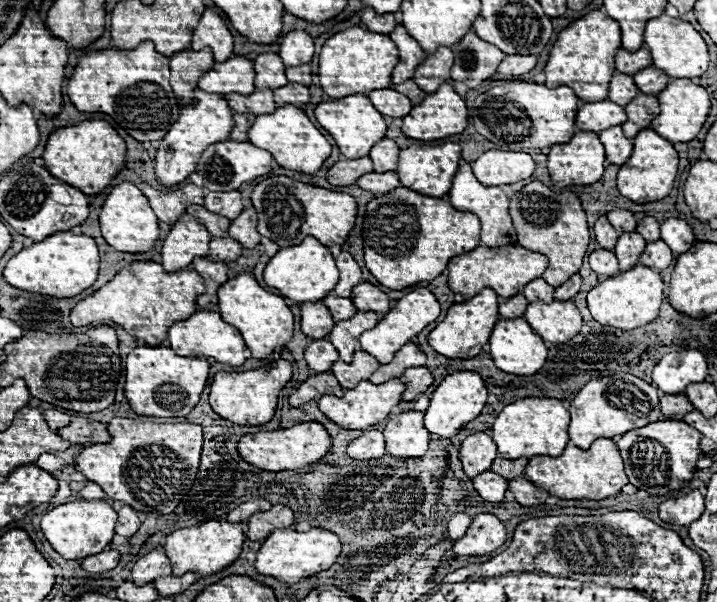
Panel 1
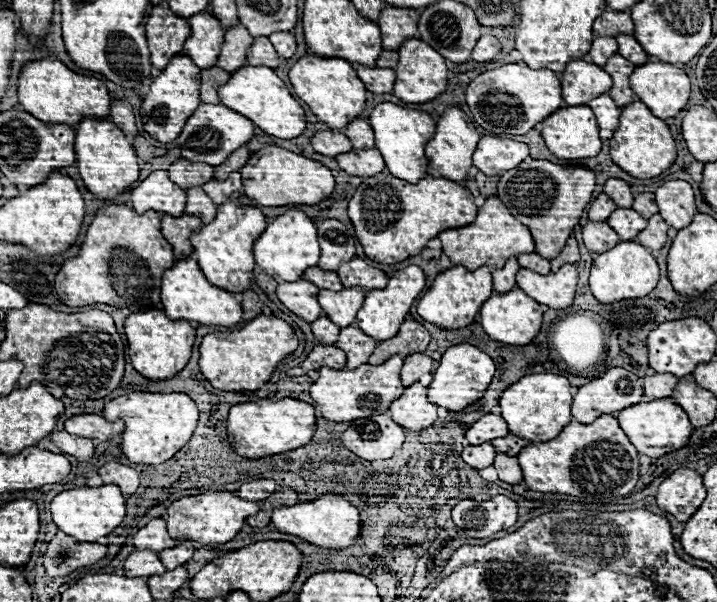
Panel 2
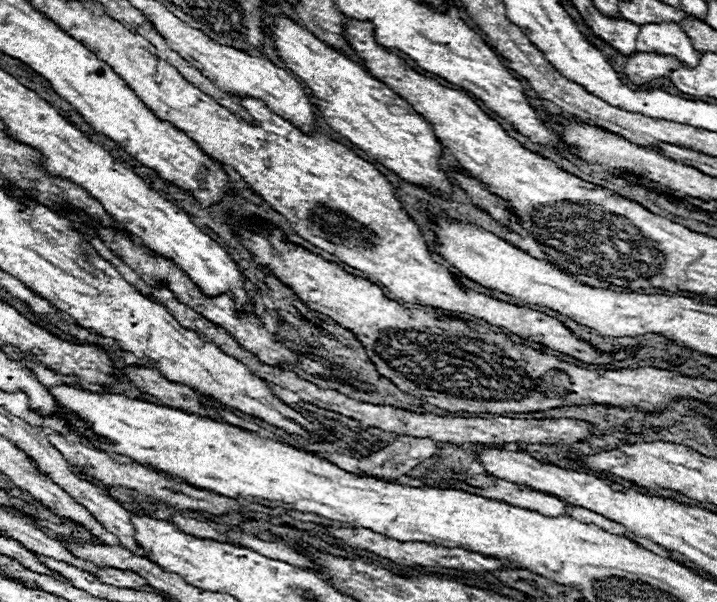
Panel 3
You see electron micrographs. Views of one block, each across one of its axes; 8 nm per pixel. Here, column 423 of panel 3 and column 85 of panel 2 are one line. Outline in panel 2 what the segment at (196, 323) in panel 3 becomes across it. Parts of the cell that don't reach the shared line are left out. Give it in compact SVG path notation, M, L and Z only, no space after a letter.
M78 414L78 416L72 416L64 422L64 430L74 436L106 442L112 436L124 432L124 422L122 420L108 422L98 414Z

